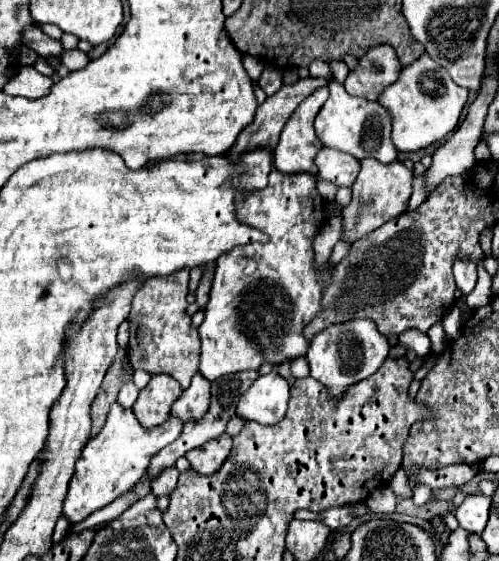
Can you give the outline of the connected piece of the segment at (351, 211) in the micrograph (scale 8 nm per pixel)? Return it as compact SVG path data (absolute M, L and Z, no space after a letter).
M365 158L361 160L361 172L351 188L353 200L349 206L343 208L343 240L347 242L359 240L361 236L379 228L383 222L407 210L407 202L413 192L413 172L403 162L397 160L383 164L375 158Z

